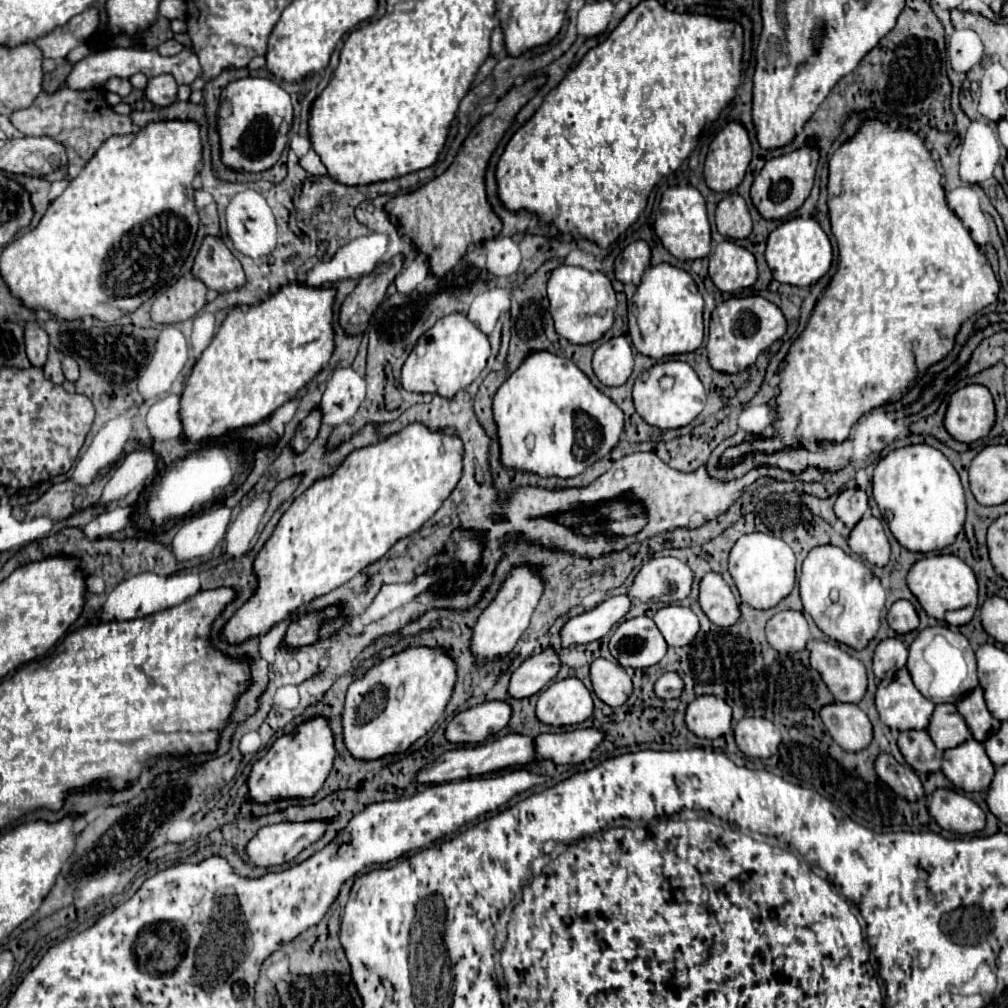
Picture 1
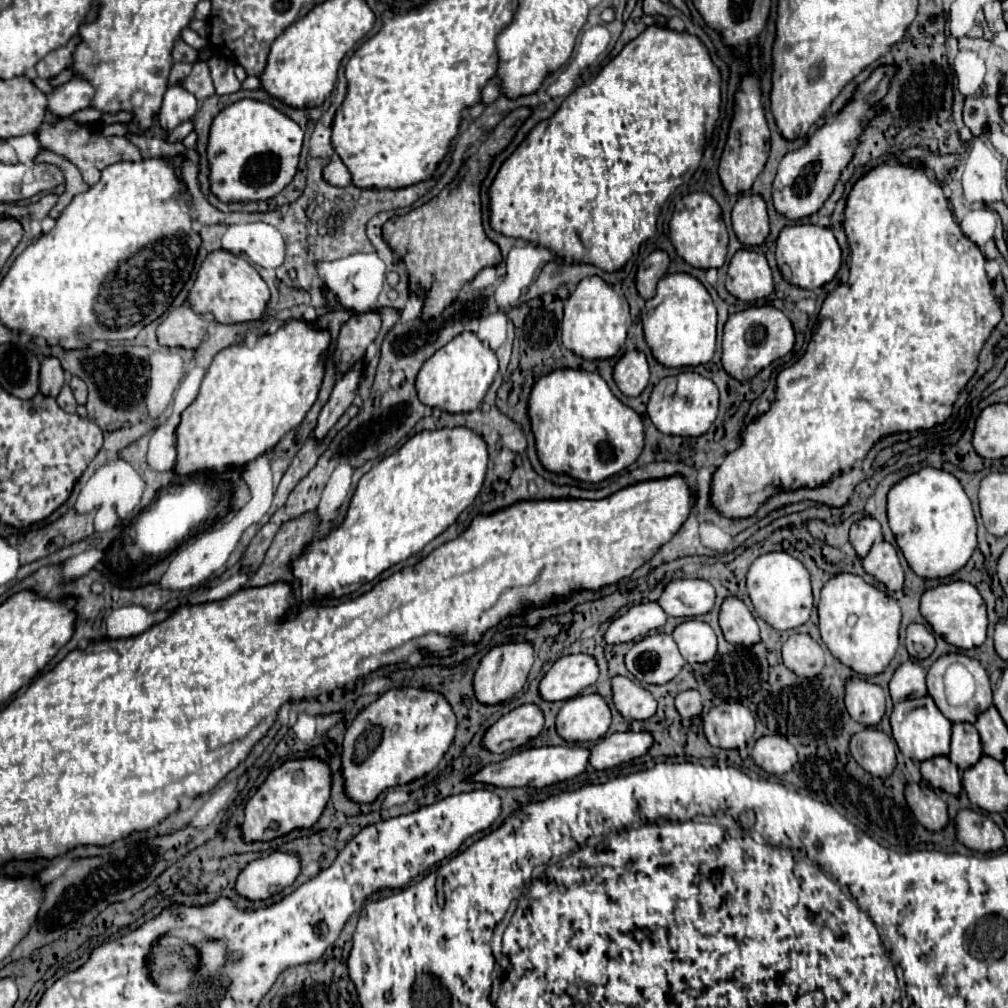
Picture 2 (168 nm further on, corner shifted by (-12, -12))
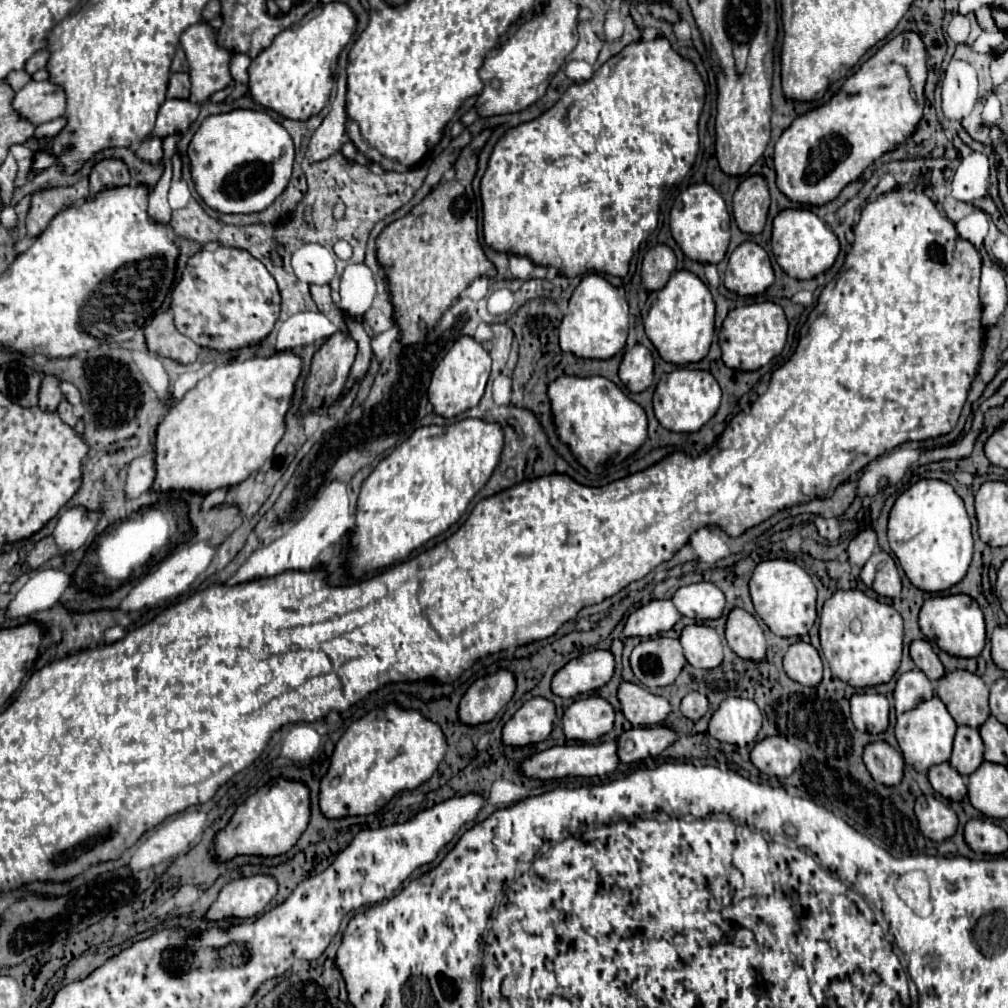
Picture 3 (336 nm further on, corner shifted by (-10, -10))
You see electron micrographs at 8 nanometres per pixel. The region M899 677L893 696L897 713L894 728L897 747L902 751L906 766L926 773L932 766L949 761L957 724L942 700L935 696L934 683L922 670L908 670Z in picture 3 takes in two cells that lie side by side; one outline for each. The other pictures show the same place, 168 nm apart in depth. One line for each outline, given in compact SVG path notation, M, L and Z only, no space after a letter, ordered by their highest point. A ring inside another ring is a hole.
M913 669L900 674L894 688L894 708L896 713L912 710L921 702L935 696L935 686L920 669Z
M933 696L912 710L897 713L895 727L897 747L902 751L906 766L926 773L932 766L949 761L957 724L940 698Z

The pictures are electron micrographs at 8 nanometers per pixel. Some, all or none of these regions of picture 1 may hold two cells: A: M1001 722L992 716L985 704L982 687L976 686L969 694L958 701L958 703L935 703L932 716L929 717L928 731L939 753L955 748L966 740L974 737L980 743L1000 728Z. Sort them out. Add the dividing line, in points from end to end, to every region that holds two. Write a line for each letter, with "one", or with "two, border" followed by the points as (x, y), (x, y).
A: two, border (955, 703), (957, 711), (972, 736)

